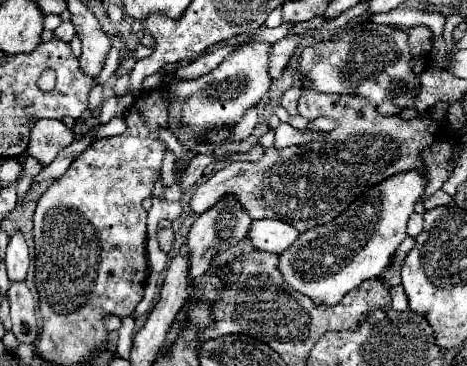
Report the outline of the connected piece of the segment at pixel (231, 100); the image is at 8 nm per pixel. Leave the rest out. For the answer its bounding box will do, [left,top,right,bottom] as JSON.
[165,41,273,149]

